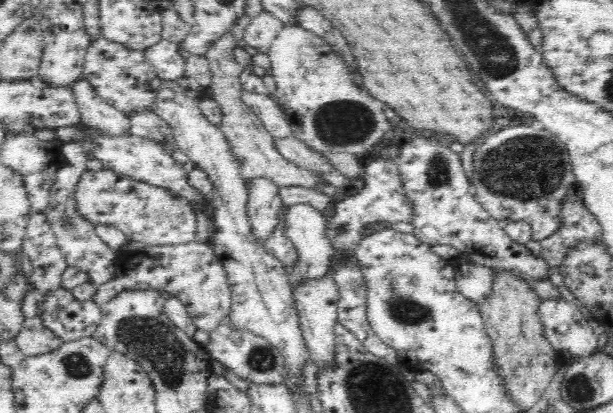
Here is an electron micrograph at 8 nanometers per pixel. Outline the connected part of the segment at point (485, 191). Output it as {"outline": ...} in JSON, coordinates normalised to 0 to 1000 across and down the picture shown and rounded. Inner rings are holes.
{"outline":[[[874,295],[866,303],[840,303],[804,322],[778,366],[772,387],[770,450],[777,467],[778,487],[801,518],[804,530],[817,542],[834,535],[860,535],[868,550],[868,579],[883,584],[899,574],[917,547],[917,492],[930,460],[938,448],[930,380],[923,356],[912,334]]]}

